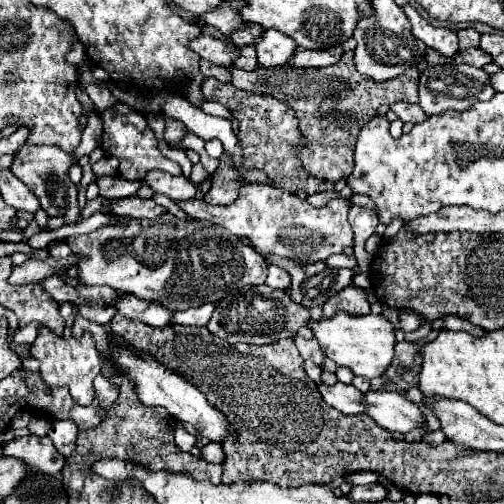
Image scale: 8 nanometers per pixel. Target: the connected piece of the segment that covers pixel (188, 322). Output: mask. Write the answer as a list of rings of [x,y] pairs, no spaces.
[[[202,304],[196,308],[188,308],[184,312],[174,314],[174,322],[172,324],[184,324],[184,326],[206,326],[212,312],[216,310],[216,304]]]

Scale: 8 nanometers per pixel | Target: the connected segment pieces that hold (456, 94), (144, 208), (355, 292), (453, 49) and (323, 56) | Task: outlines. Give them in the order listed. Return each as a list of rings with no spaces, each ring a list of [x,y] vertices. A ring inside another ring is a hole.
[[[440,64],[434,68],[428,68],[422,72],[420,82],[420,106],[426,114],[442,114],[446,110],[468,110],[476,102],[490,100],[496,90],[490,86],[490,74],[486,74],[482,68],[474,68],[468,64]]]
[[[130,196],[114,200],[110,212],[116,216],[130,216],[130,218],[156,218],[160,214],[166,214],[168,210],[164,206],[158,206],[154,200],[142,200],[138,196]]]
[[[348,286],[342,292],[334,294],[326,304],[324,304],[324,318],[332,318],[332,314],[336,314],[338,310],[344,310],[346,314],[368,314],[370,312],[370,304],[366,298],[366,292],[362,288],[356,286]]]
[[[406,4],[404,12],[412,24],[412,34],[422,40],[428,48],[438,50],[442,56],[454,56],[458,52],[458,38],[452,30],[448,28],[440,28],[440,26],[432,26],[428,24],[414,6]]]
[[[334,46],[328,50],[296,50],[292,62],[302,68],[322,68],[336,64],[342,54],[344,54],[342,46]]]

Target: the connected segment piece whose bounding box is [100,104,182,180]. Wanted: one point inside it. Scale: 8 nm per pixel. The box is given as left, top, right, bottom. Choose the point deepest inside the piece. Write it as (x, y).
(127, 136)

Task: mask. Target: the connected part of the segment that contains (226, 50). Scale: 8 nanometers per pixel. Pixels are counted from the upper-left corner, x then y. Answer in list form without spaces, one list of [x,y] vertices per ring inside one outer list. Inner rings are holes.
[[[198,36],[190,40],[190,48],[204,60],[218,66],[232,66],[238,58],[238,48],[232,42],[222,42],[212,36]]]

